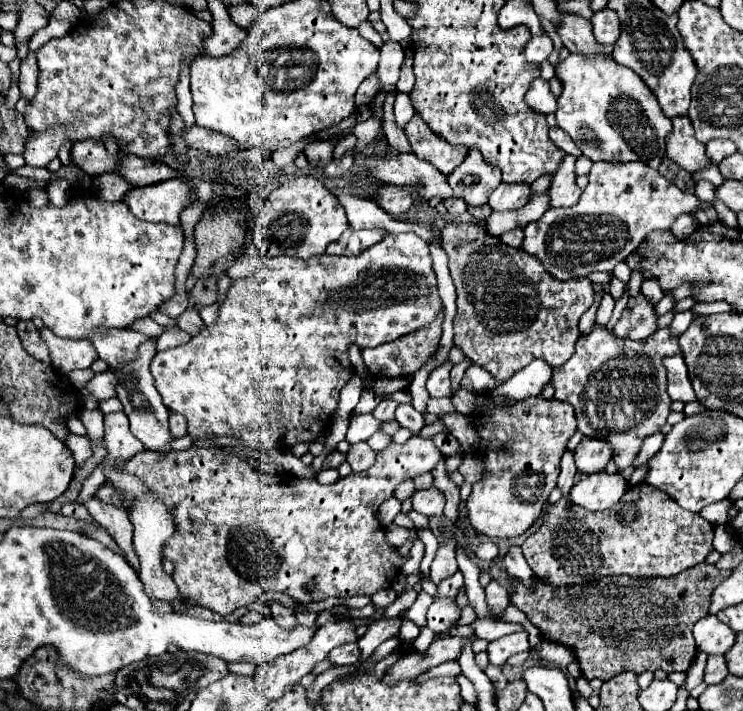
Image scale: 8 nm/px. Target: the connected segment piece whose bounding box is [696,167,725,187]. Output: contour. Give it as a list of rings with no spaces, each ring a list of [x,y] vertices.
[[[710,167],[710,169],[706,169],[706,171],[700,171],[696,177],[698,177],[698,179],[708,179],[708,181],[714,183],[716,187],[720,186],[725,180],[718,167]]]

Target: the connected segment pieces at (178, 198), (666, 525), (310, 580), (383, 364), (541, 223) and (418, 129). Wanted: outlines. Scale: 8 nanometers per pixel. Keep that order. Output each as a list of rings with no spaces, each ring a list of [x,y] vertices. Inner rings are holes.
[[[168,179],[130,189],[124,195],[124,203],[142,221],[180,225],[180,213],[188,205],[188,193],[188,187],[180,179]]]
[[[632,485],[630,491],[606,511],[586,511],[574,505],[568,497],[562,497],[558,503],[548,505],[542,517],[540,529],[530,535],[522,553],[536,573],[538,579],[552,587],[564,585],[582,585],[596,581],[608,575],[630,575],[630,577],[672,577],[698,563],[712,551],[714,525],[702,519],[698,513],[684,511],[670,495],[650,485]]]
[[[412,437],[408,443],[404,445],[398,445],[398,443],[390,443],[384,451],[380,451],[376,455],[376,463],[374,467],[370,467],[368,471],[362,471],[362,473],[350,473],[348,477],[340,477],[334,485],[322,485],[318,483],[316,479],[278,479],[278,475],[270,475],[270,479],[266,479],[266,473],[260,473],[256,469],[252,469],[246,461],[238,459],[236,455],[228,455],[224,451],[220,451],[218,448],[200,448],[192,446],[183,451],[172,451],[171,453],[158,453],[158,451],[142,451],[138,455],[134,455],[126,465],[124,465],[124,471],[126,473],[132,473],[136,475],[148,489],[150,493],[168,507],[168,511],[172,511],[172,517],[174,517],[174,535],[172,539],[166,541],[166,545],[162,547],[162,557],[164,559],[170,559],[174,563],[174,573],[172,573],[172,579],[174,583],[178,585],[180,589],[180,595],[186,597],[188,601],[196,603],[196,605],[202,605],[206,609],[212,609],[220,615],[228,615],[232,611],[236,611],[238,607],[246,607],[250,603],[256,601],[256,597],[264,591],[280,591],[280,593],[286,593],[288,597],[296,599],[298,603],[318,603],[318,601],[324,601],[328,597],[350,597],[350,595],[374,595],[376,591],[382,591],[382,589],[390,589],[392,581],[396,579],[396,575],[400,573],[402,565],[410,559],[410,555],[402,557],[398,553],[396,547],[390,547],[390,543],[386,543],[386,537],[384,537],[384,529],[382,525],[378,523],[376,519],[376,513],[378,513],[378,507],[388,499],[392,497],[394,493],[394,487],[398,483],[402,483],[404,479],[414,479],[416,475],[422,475],[422,473],[428,473],[434,469],[434,465],[442,459],[442,453],[436,449],[436,445],[430,441],[430,439],[424,439],[424,437]]]
[[[444,311],[434,319],[430,327],[422,331],[404,335],[374,349],[362,349],[368,373],[376,377],[406,377],[410,373],[416,373],[440,343],[442,319]]]
[[[594,163],[588,187],[580,201],[568,209],[550,209],[524,229],[522,249],[534,255],[554,279],[586,277],[594,271],[612,271],[640,241],[656,229],[670,229],[682,213],[694,213],[702,201],[680,191],[646,163]]]
[[[418,113],[404,127],[404,133],[412,145],[414,155],[432,163],[444,175],[450,175],[450,171],[454,171],[454,167],[458,167],[468,153],[464,147],[452,147],[450,143],[434,135]]]

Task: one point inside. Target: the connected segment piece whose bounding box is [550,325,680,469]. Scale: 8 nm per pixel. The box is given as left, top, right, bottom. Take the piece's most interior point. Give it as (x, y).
(618, 388)

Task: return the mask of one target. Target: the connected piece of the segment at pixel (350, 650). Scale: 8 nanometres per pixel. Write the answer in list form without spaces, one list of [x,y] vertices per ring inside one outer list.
[[[356,643],[340,645],[334,651],[330,651],[330,657],[328,657],[328,661],[334,665],[354,665],[358,663],[358,659],[360,659],[360,651]]]

